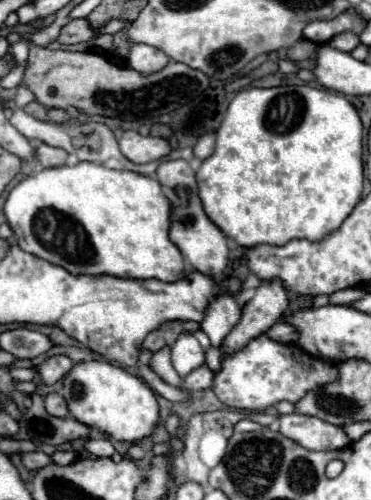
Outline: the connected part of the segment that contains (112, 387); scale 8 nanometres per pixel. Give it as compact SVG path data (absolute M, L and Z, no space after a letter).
M82 361L76 363L62 381L62 397L68 403L70 415L88 425L96 427L120 441L140 441L154 431L158 421L158 401L154 391L136 375L108 361Z

